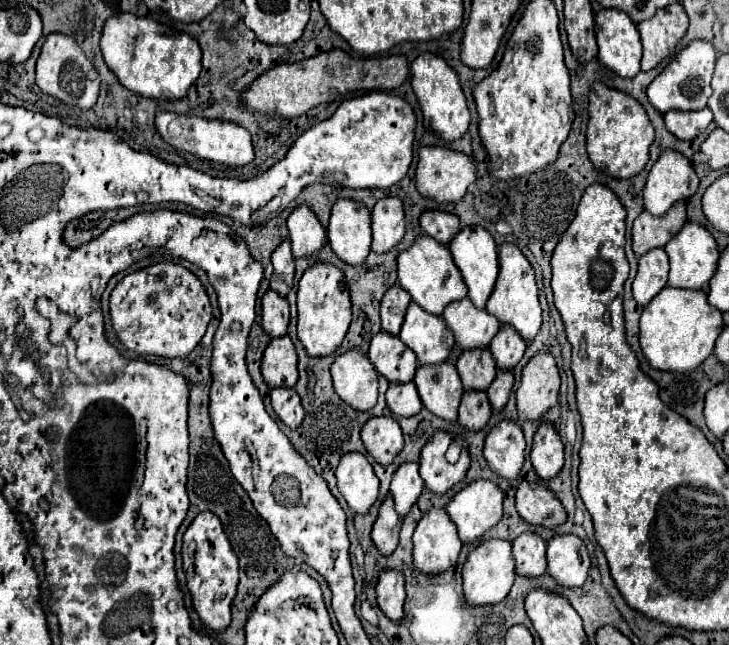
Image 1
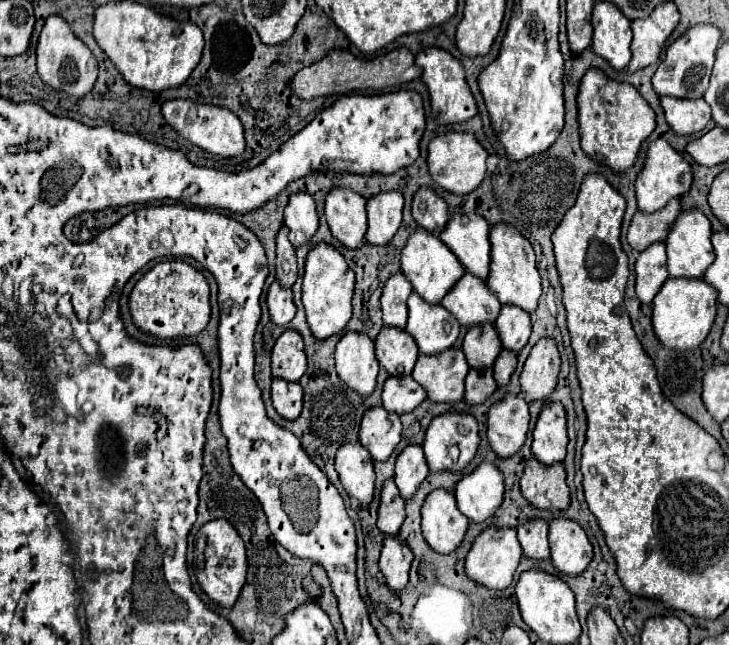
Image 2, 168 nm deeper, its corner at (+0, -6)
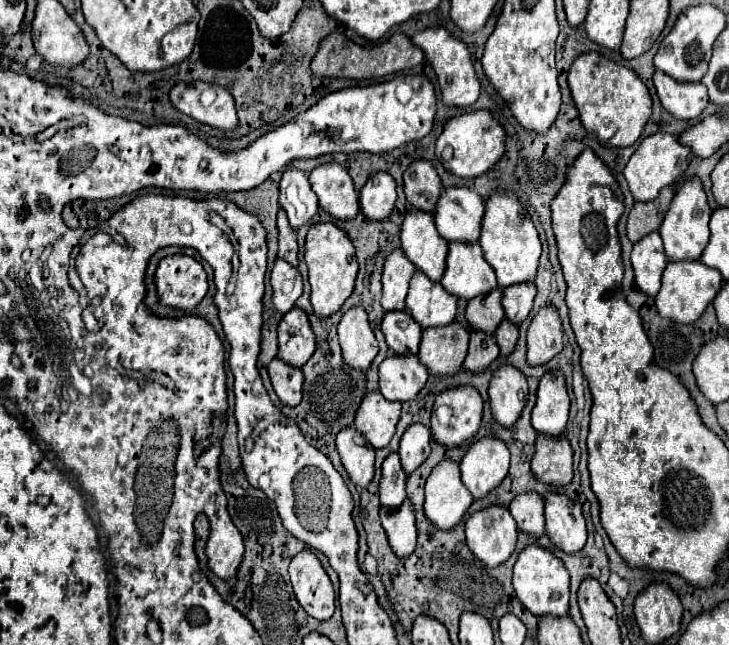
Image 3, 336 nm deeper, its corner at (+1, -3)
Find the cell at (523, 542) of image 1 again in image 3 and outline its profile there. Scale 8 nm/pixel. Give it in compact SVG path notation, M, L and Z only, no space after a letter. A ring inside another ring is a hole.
M535 491L517 495L517 499L513 499L513 503L509 503L509 511L521 531L531 533L535 537L541 537L545 533L543 499Z

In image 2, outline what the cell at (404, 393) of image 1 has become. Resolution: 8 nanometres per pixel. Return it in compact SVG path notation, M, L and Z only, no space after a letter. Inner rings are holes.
M390 376L384 384L382 392L382 402L388 412L394 414L406 414L412 412L416 406L420 406L426 398L424 388L414 382L412 376Z

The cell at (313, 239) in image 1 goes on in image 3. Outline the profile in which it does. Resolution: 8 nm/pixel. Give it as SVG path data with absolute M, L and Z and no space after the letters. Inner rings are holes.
M287 169L281 175L279 183L279 203L287 213L289 223L297 229L303 223L309 223L317 213L317 195L309 187L309 179L299 169Z

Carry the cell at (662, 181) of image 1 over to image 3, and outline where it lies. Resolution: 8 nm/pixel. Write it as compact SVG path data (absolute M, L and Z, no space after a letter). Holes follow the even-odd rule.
M657 131L649 137L645 137L641 141L641 145L637 147L637 151L631 155L631 159L629 159L629 163L625 165L625 171L623 171L635 201L653 201L657 197L659 189L673 185L685 173L685 169L689 165L689 157L691 157L689 147L681 145L679 139L671 133Z

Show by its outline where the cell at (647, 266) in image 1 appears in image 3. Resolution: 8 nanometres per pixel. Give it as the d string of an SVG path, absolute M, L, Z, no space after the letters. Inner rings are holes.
M659 231L645 235L645 239L633 245L631 263L639 289L645 291L647 295L657 295L661 287L661 275L667 265Z

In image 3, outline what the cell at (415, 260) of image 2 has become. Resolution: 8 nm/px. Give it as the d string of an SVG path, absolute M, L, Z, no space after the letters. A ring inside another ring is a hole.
M411 211L401 225L401 247L405 255L415 263L417 269L421 269L431 281L439 281L445 271L445 259L449 251L449 243L441 239L435 223L433 223L433 213L427 211Z

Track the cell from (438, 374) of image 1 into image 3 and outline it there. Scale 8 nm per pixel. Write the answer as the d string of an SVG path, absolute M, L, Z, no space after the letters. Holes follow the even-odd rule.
M457 321L445 327L423 329L423 339L419 347L419 359L429 369L431 375L451 375L457 373L467 357L469 331Z

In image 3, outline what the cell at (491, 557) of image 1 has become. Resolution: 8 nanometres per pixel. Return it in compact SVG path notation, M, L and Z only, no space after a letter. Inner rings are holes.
M485 507L465 521L467 545L487 567L497 567L515 551L517 525L507 507Z

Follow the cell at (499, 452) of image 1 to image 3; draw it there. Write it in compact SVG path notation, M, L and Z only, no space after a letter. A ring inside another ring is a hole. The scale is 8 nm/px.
M509 363L501 365L493 371L489 381L489 397L493 417L501 425L511 427L519 419L521 407L527 401L527 377Z

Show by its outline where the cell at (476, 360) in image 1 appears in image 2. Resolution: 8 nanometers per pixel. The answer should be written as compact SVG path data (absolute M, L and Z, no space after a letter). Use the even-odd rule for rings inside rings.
M492 324L488 326L474 326L464 336L464 356L468 366L474 370L488 370L494 366L498 354L502 352L500 338Z

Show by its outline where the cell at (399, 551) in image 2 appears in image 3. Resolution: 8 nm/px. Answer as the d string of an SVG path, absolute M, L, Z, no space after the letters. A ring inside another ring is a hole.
M405 499L405 503L397 507L397 511L381 509L381 523L389 537L389 545L393 547L397 557L407 557L409 553L413 553L417 543L417 527L413 503L409 503L409 499Z

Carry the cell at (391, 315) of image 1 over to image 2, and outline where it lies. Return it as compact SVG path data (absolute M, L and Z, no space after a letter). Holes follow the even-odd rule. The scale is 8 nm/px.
M400 272L394 274L384 284L380 304L382 304L382 314L384 314L384 324L386 326L398 328L398 330L406 328L406 316L408 316L406 300L408 300L410 292L412 292L412 286Z

